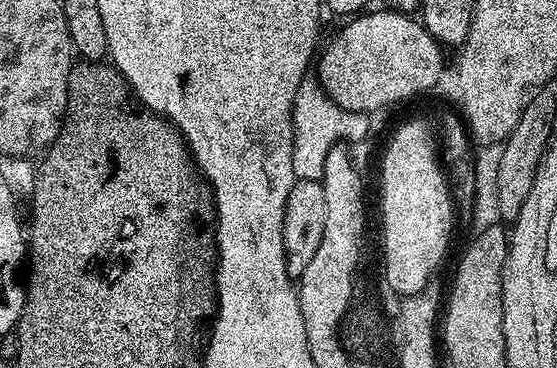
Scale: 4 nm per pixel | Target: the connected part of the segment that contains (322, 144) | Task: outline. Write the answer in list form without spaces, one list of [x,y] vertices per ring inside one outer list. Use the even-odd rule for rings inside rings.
[[[306,76],[297,89],[293,101],[293,176],[297,180],[320,182],[325,175],[327,152],[338,144],[361,142],[369,130],[369,122],[364,113],[344,110],[326,94],[316,77]]]

